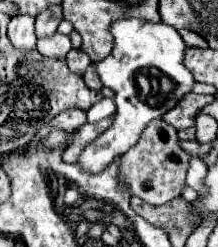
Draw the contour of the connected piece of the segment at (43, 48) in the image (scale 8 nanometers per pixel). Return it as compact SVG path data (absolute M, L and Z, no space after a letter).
M55 33L45 39L37 39L37 51L45 57L55 57L55 59L65 59L65 55L71 49L71 41L67 35Z

